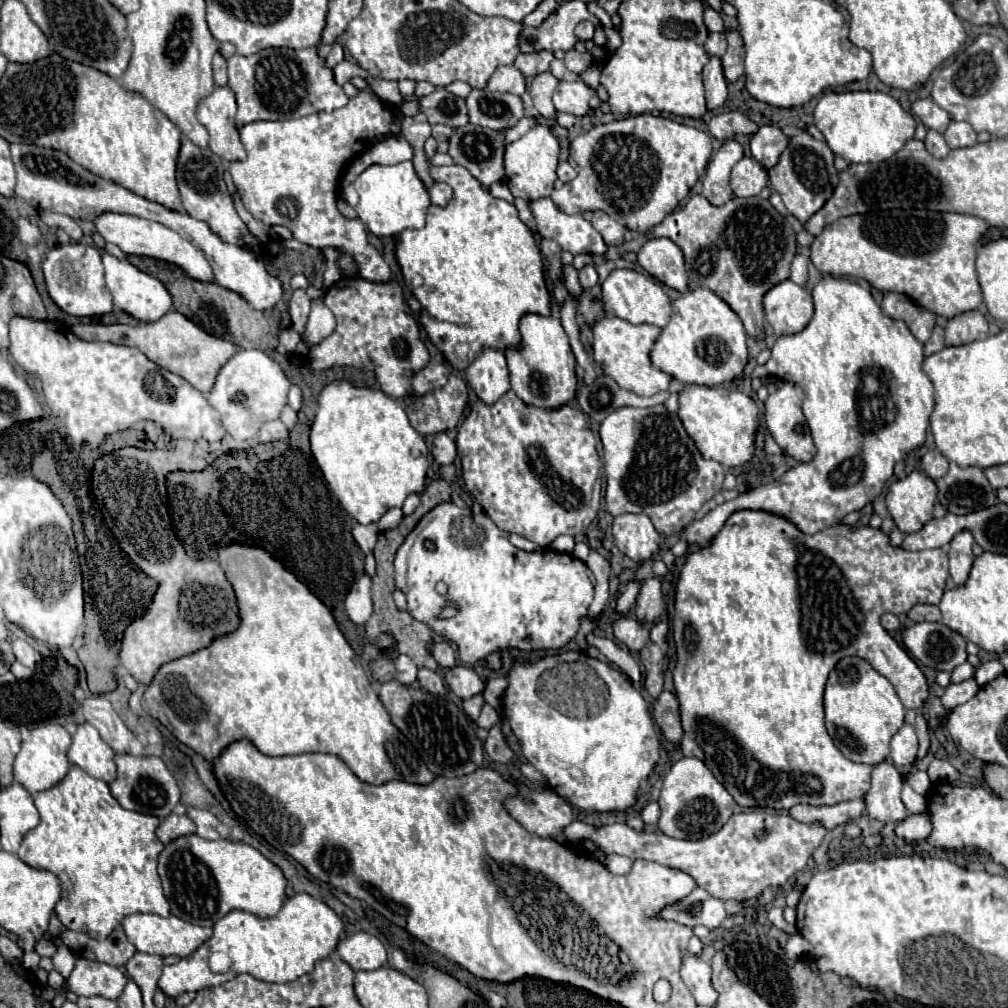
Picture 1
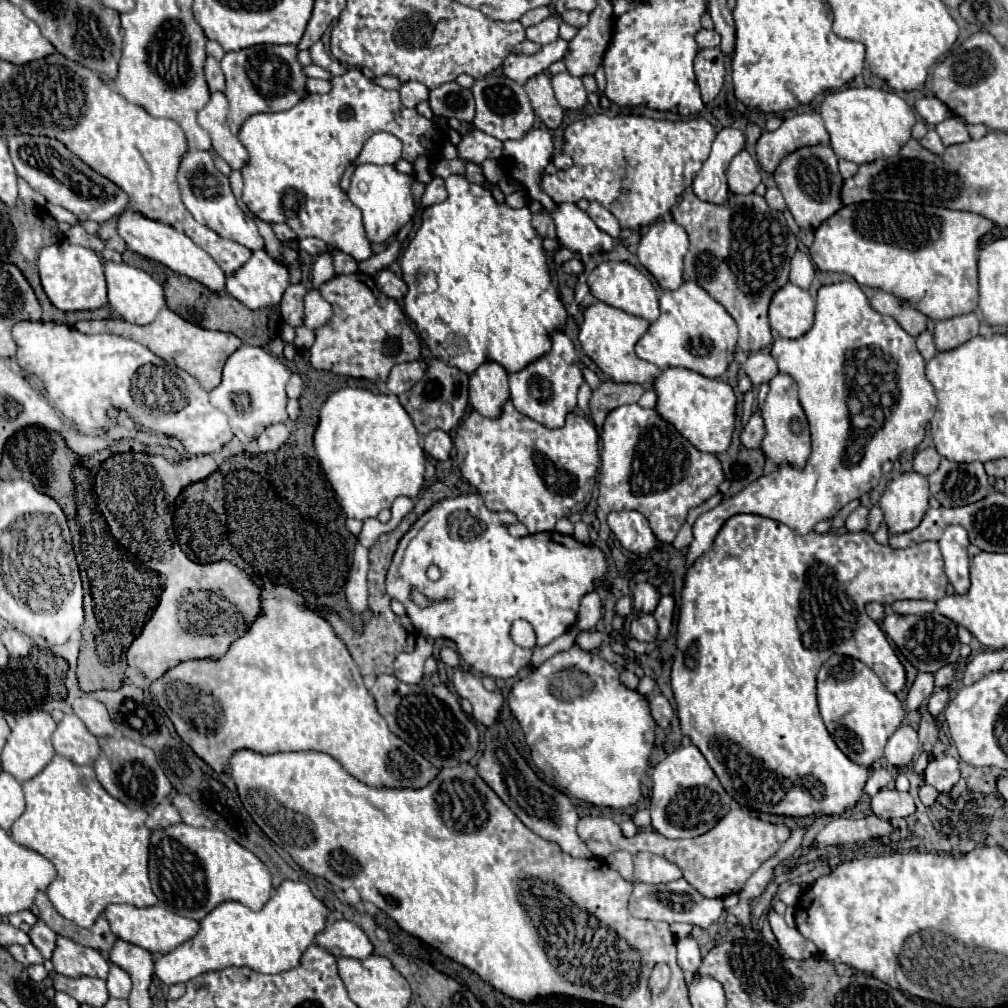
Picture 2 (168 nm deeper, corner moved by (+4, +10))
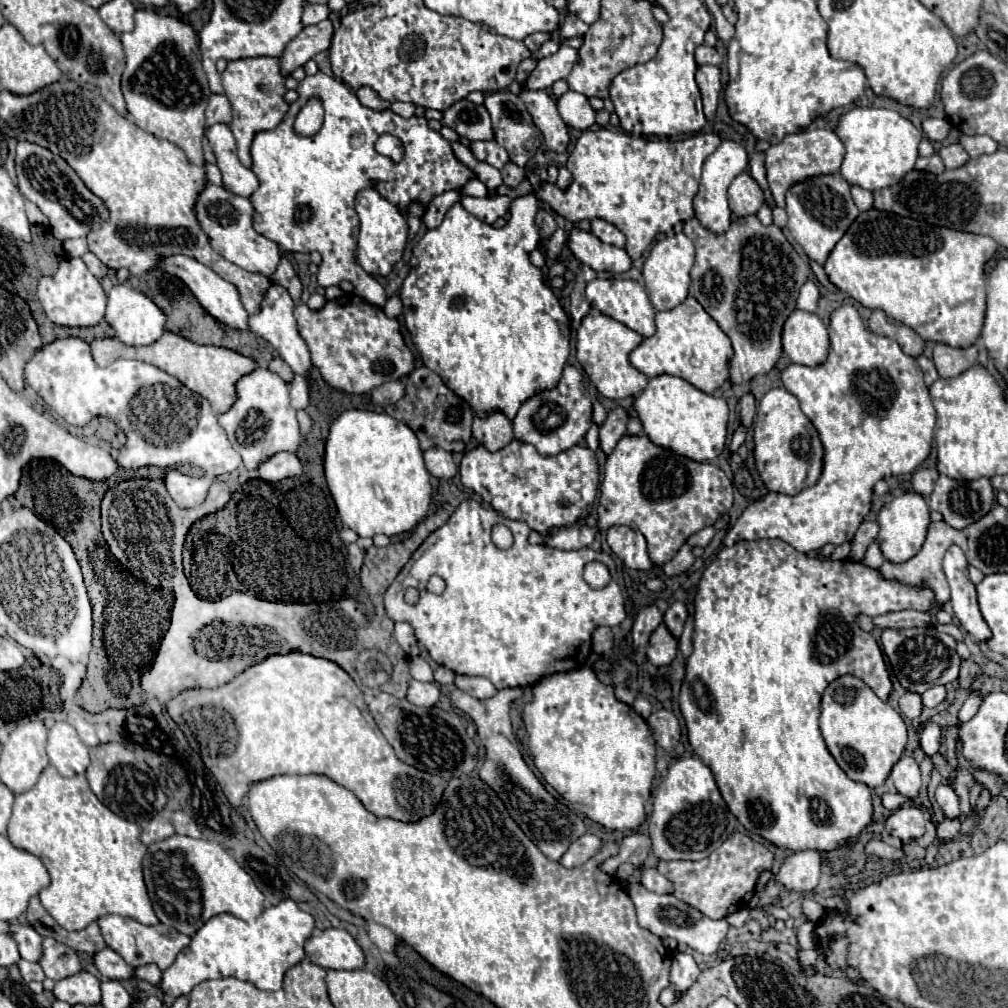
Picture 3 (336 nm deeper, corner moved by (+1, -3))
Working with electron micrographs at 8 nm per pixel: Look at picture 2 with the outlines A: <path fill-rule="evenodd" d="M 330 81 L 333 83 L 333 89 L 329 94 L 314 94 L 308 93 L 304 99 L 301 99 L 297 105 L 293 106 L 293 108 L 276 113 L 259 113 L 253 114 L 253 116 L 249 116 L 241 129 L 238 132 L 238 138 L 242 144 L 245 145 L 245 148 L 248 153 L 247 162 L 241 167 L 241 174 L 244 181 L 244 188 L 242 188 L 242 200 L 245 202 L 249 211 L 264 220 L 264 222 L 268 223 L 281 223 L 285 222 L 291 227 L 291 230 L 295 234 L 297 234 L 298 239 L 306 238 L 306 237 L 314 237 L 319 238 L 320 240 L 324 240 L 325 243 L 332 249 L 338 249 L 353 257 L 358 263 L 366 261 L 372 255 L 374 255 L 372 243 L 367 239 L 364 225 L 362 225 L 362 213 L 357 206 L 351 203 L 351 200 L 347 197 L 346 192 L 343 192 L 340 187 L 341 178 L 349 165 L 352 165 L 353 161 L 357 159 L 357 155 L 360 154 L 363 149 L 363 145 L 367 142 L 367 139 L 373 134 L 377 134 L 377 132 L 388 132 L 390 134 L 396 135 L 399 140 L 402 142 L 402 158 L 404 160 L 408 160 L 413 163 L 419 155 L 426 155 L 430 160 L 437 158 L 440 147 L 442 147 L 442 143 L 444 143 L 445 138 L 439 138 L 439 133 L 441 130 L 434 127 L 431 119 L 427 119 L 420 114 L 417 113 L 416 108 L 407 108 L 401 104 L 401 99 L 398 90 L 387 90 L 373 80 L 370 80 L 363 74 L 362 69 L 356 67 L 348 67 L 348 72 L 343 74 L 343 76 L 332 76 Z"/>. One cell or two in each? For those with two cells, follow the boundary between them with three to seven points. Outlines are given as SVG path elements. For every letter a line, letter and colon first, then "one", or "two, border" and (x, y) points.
A: one

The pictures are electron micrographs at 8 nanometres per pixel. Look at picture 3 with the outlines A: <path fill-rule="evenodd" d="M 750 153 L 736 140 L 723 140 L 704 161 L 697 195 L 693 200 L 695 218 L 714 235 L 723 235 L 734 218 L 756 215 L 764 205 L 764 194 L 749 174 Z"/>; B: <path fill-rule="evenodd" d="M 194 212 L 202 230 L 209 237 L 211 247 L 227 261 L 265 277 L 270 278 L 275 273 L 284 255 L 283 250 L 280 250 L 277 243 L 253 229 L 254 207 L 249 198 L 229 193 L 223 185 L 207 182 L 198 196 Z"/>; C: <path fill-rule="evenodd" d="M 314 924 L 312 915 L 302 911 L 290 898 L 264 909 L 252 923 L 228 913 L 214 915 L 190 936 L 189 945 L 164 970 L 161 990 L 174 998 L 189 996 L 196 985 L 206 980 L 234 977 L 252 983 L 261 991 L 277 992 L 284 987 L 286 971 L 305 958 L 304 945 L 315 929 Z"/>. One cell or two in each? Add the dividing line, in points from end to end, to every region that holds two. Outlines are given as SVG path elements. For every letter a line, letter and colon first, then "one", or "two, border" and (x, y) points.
A: two, border (747, 171), (741, 172), (727, 188), (728, 207), (734, 217)
B: one
C: one

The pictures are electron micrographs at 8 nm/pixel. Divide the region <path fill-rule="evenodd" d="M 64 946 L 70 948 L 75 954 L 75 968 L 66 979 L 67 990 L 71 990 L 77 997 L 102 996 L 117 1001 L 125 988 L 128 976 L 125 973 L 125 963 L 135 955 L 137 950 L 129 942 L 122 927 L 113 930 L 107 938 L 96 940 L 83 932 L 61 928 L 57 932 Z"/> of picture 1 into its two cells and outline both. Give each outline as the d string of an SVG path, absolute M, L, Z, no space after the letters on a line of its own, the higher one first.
M122 927L113 930L107 938L96 940L83 932L61 928L57 932L64 946L70 948L75 957L104 962L124 970L125 963L137 950L129 942Z
M76 957L75 968L65 985L77 997L102 996L117 1001L127 980L125 970L104 962Z

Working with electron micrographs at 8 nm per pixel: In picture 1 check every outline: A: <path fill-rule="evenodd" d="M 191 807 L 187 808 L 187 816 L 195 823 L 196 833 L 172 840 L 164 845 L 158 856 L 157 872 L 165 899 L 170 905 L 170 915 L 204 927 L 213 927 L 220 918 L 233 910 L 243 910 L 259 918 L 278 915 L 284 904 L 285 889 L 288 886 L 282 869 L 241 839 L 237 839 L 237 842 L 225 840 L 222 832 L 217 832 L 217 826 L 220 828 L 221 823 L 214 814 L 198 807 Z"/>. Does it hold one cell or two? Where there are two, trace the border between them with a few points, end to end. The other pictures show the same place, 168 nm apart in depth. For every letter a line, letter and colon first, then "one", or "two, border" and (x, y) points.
A: two, border (195, 833), (211, 840), (218, 839), (222, 835)

